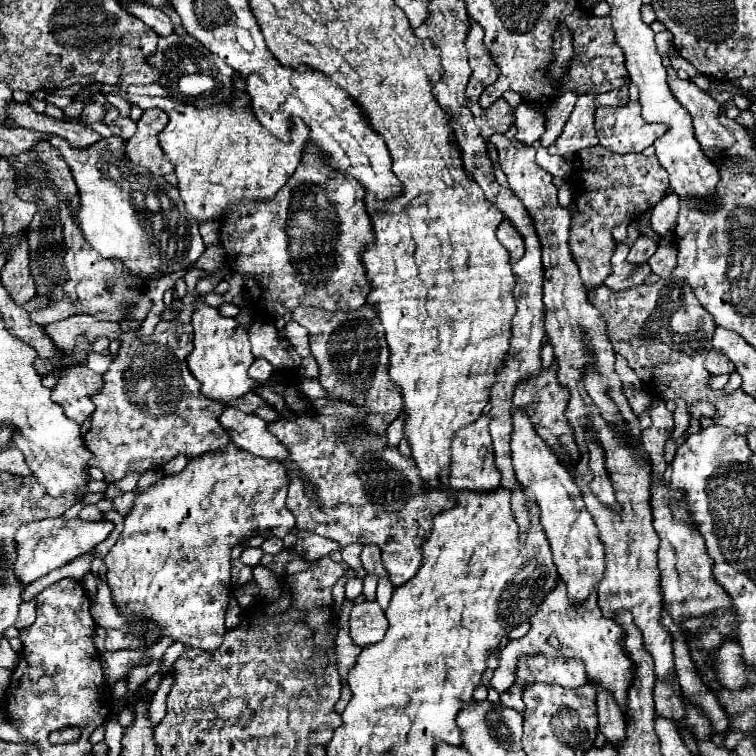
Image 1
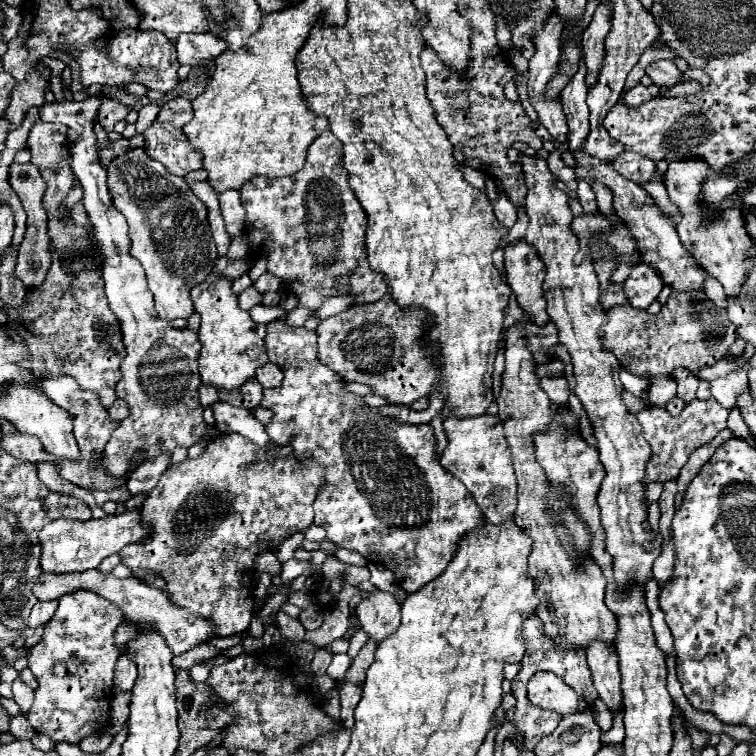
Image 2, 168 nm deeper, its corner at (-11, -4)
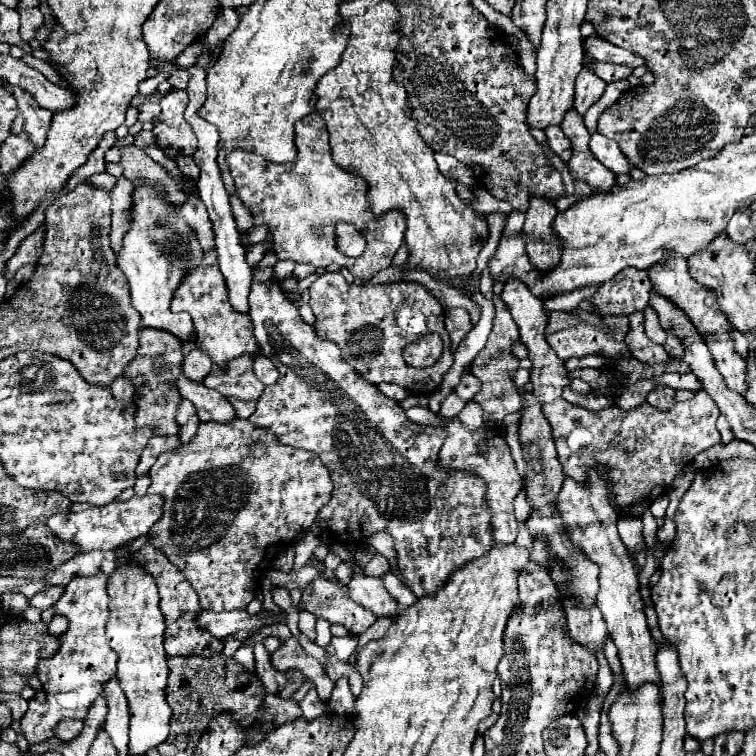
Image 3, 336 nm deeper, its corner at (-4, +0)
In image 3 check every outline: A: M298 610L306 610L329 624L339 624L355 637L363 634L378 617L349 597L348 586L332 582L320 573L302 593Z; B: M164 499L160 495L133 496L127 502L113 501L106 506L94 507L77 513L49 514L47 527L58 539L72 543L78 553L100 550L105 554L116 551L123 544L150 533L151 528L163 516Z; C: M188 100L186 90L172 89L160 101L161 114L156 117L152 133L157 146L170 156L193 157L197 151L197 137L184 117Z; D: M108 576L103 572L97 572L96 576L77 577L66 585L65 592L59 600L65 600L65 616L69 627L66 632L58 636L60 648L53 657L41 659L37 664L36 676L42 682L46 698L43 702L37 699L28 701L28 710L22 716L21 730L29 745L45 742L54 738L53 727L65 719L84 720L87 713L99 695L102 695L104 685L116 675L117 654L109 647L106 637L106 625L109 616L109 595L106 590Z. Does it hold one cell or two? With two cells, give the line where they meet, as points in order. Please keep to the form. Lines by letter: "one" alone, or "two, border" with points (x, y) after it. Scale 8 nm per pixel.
A: one
B: one
C: one
D: one

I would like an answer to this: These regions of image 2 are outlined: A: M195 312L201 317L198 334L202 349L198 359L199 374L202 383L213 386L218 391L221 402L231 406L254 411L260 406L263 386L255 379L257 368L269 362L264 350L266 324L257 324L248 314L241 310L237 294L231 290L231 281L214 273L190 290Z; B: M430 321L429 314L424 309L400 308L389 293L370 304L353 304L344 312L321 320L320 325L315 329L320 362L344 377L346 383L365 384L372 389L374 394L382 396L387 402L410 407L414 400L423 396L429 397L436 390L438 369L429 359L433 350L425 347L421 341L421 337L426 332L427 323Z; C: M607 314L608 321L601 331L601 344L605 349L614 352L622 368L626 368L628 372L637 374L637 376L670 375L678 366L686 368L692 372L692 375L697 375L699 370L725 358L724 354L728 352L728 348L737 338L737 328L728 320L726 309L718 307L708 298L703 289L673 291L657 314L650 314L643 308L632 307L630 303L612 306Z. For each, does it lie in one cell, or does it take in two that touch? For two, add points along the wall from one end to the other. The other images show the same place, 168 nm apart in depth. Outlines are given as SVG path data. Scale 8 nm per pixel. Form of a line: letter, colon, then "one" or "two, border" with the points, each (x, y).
A: two, border (254, 378), (248, 379), (238, 389), (221, 389), (219, 391)
B: one
C: one

